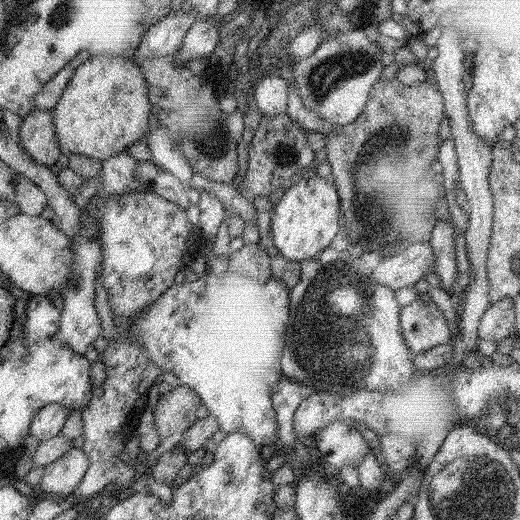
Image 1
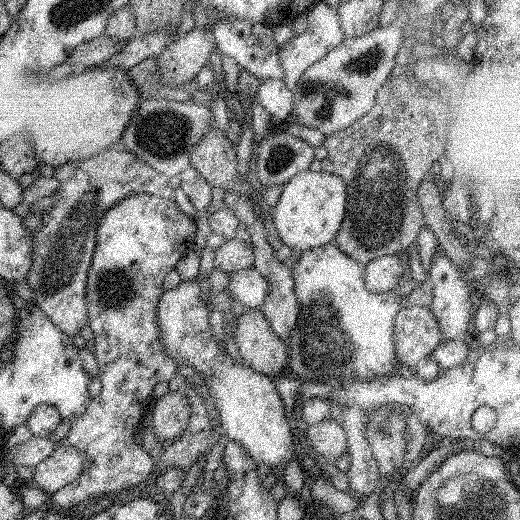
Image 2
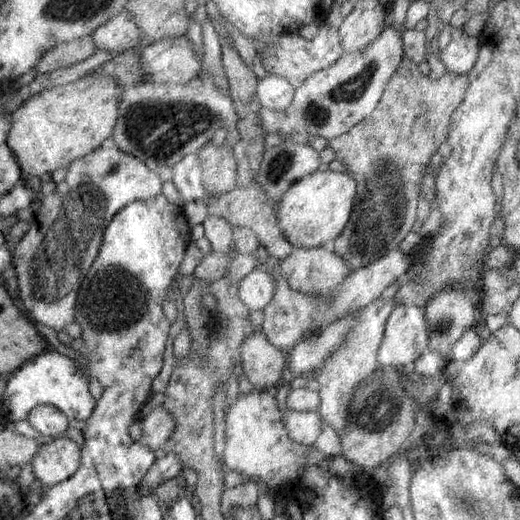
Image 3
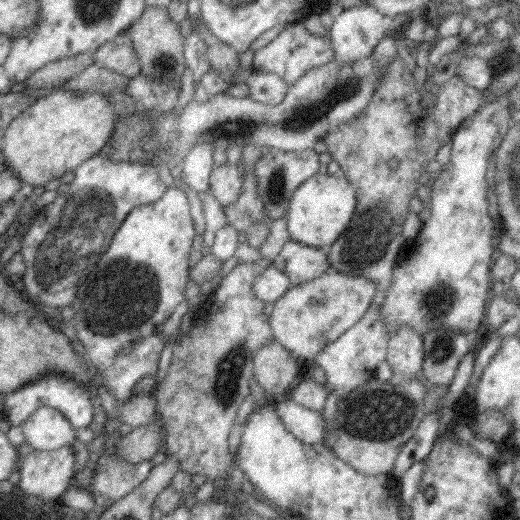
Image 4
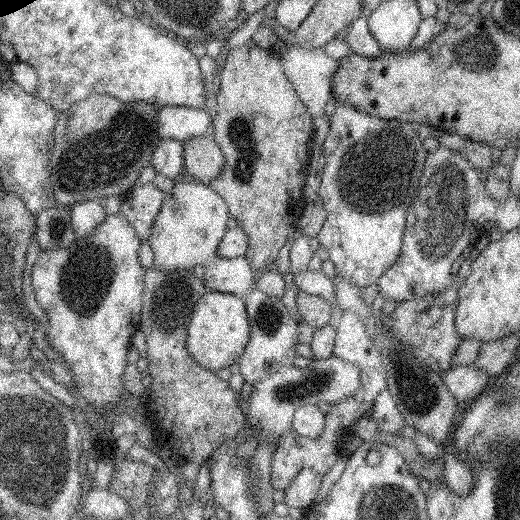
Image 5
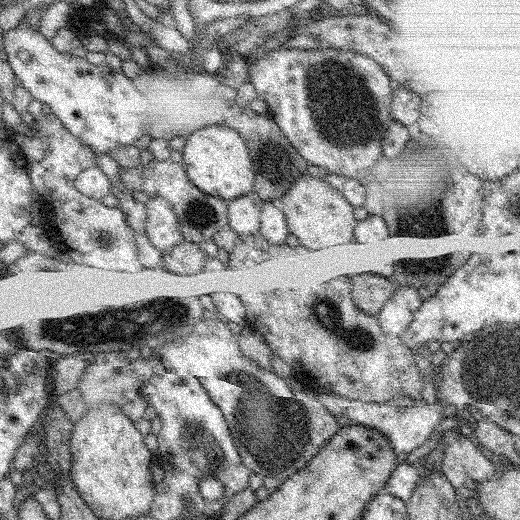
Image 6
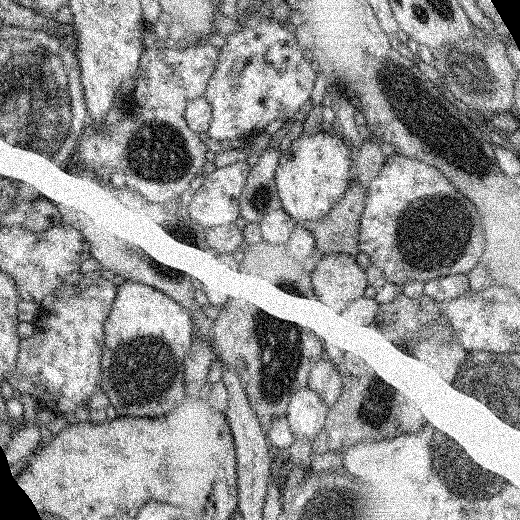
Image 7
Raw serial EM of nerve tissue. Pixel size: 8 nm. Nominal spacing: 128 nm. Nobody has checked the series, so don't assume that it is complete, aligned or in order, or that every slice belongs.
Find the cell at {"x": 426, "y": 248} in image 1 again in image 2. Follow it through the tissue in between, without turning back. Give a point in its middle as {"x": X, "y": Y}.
{"x": 383, "y": 273}

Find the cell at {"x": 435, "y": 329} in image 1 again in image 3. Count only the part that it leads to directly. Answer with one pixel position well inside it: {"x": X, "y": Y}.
{"x": 404, "y": 338}

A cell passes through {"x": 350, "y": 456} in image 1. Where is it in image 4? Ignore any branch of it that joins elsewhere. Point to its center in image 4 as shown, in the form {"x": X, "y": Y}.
{"x": 308, "y": 426}

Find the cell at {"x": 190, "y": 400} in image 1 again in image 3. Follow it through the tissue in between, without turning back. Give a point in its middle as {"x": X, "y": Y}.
{"x": 158, "y": 425}

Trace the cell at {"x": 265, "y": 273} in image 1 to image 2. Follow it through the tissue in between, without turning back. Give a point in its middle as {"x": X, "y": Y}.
{"x": 233, "y": 256}

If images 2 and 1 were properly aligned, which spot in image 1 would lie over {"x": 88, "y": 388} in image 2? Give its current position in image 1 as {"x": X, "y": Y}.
{"x": 90, "y": 393}

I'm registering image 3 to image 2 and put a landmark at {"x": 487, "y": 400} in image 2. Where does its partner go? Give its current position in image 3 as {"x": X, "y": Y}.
{"x": 489, "y": 390}

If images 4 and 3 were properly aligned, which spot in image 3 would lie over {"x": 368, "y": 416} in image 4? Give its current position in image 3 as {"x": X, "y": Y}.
{"x": 359, "y": 410}

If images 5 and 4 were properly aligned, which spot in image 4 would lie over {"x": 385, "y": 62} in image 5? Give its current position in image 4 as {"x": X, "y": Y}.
{"x": 71, "y": 398}

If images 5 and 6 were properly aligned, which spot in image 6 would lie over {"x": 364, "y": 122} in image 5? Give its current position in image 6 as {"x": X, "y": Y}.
{"x": 320, "y": 442}

